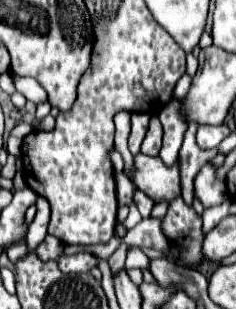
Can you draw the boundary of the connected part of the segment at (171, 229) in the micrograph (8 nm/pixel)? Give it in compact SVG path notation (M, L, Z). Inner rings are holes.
M175 198L169 204L167 216L161 220L161 224L169 242L183 248L181 260L185 264L203 262L203 256L199 252L205 238L201 232L201 218L191 206L183 202L183 198Z

